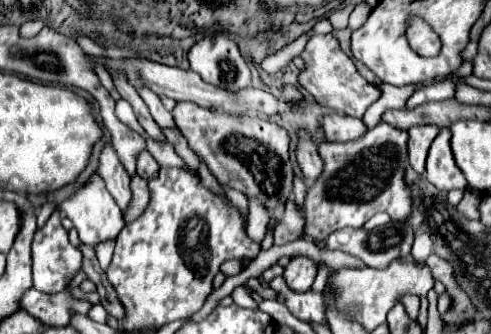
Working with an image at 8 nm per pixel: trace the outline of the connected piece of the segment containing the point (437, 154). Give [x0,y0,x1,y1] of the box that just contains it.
[425,130,467,190]

